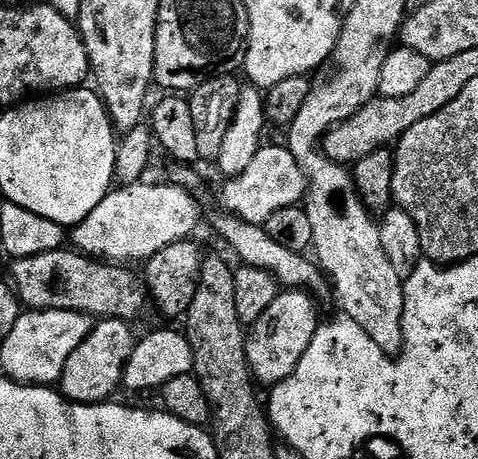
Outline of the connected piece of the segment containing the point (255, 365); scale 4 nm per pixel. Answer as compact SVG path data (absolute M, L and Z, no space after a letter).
M304 290L277 291L274 302L258 322L247 329L244 349L248 359L248 369L257 385L271 386L290 378L302 362L302 354L310 346L316 332L321 331L322 316L316 313L317 301Z

